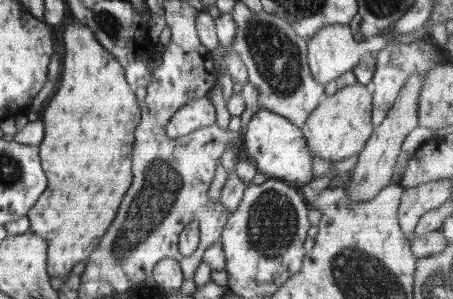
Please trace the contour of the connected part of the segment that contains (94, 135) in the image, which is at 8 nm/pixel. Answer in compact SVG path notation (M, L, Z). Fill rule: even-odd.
M75 22L67 24L63 32L65 56L61 58L63 71L61 84L40 118L44 124L41 141L41 164L47 174L48 184L43 196L39 197L28 213L31 233L47 242L47 272L50 278L63 277L75 264L89 259L98 248L100 238L110 228L117 208L133 180L131 170L131 144L135 140L135 127L141 121L141 109L131 90L121 63L95 38L93 30Z

